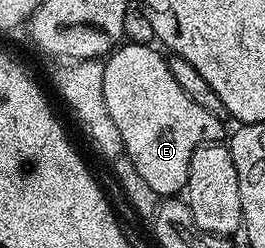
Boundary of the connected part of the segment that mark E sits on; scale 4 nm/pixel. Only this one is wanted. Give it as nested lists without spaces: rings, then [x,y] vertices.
[[[120,43],[103,64],[103,89],[105,110],[109,110],[109,118],[117,122],[124,153],[132,160],[138,174],[145,178],[146,185],[159,198],[178,197],[187,187],[189,162],[193,154],[202,144],[213,144],[224,139],[224,121],[213,118],[209,110],[197,106],[197,102],[193,102],[193,98],[189,98],[189,94],[185,94],[185,90],[177,86],[173,74],[169,74],[167,56],[151,44]]]

